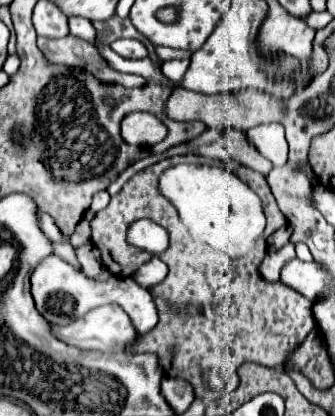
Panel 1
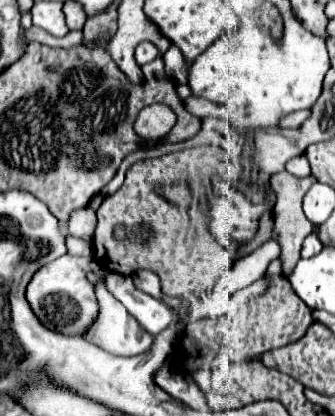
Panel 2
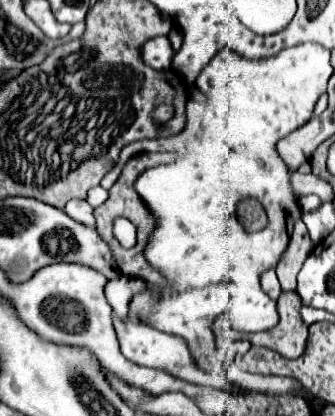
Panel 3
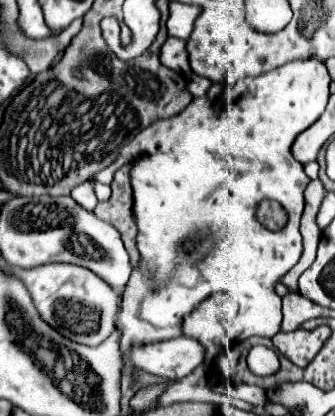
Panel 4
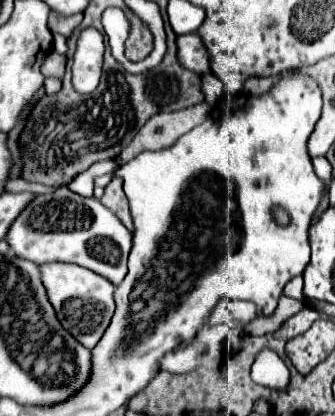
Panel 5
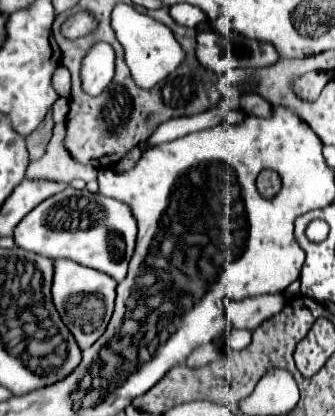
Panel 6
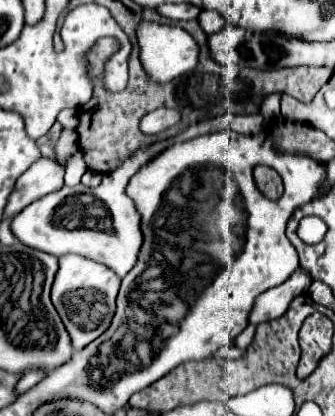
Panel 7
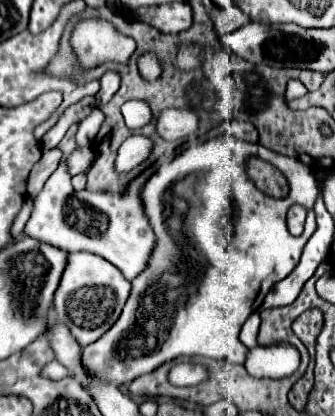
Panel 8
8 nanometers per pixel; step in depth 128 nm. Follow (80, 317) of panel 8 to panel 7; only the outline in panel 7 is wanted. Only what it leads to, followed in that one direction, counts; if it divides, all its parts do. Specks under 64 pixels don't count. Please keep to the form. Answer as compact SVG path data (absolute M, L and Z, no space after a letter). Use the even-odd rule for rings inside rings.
M66 254L60 258L60 268L52 284L52 304L56 306L72 338L74 350L82 350L92 340L96 340L102 332L106 332L116 312L118 288L120 288L120 278L104 264L92 262L76 254Z

